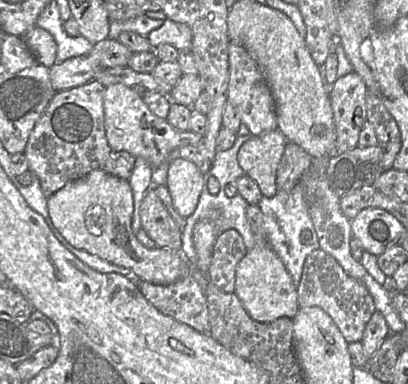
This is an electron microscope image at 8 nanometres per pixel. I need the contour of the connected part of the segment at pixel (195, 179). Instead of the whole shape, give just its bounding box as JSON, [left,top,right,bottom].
[166,157,204,218]

